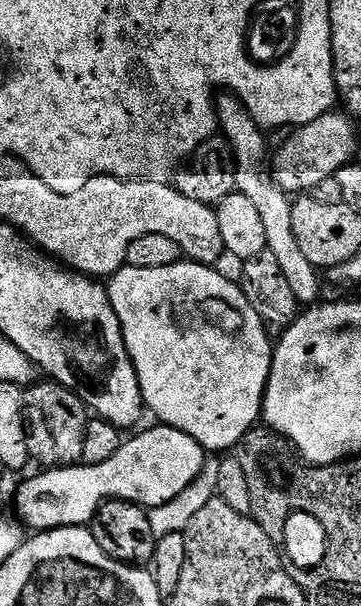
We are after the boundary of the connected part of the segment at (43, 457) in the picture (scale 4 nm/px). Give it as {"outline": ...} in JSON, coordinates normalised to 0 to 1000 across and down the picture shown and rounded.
{"outline":[[[97,632],[72,642],[72,650],[66,652],[66,685],[72,686],[72,716],[78,718],[78,744],[83,746],[86,762],[102,764],[108,761],[108,769],[125,771],[127,774],[183,774],[194,767],[211,767],[224,762],[227,752],[233,751],[233,711],[238,710],[238,696],[244,693],[244,677],[238,672],[238,663],[224,662],[216,657],[216,650],[199,647],[194,642],[180,642],[175,635],[158,632]]]}

